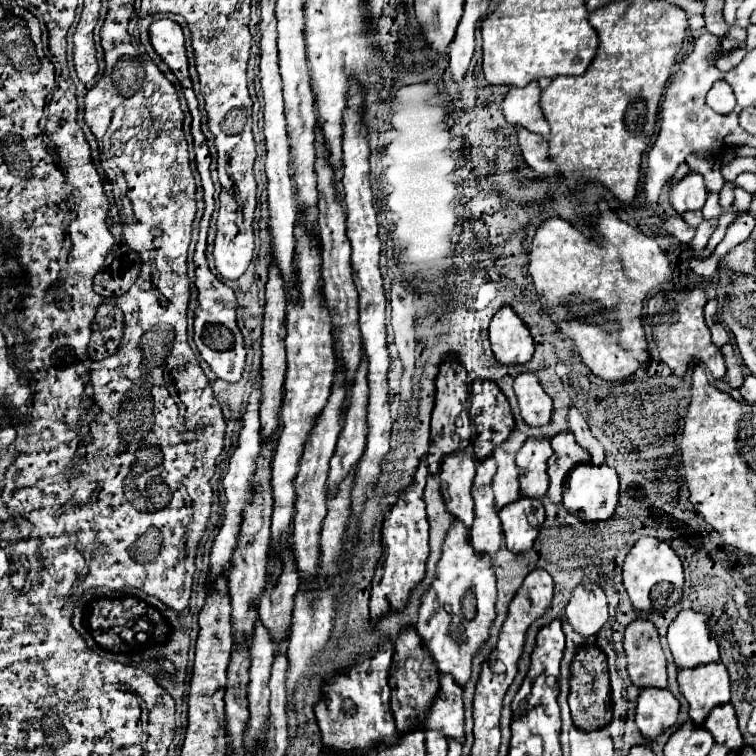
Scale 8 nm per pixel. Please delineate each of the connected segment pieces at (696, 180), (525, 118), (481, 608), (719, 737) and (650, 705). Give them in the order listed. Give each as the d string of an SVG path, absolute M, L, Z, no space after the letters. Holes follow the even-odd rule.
M688 171L686 177L672 185L670 191L670 203L672 207L682 215L684 211L698 211L706 203L706 185L700 173Z
M532 81L522 89L514 87L504 97L502 111L510 125L526 127L532 133L546 137L550 133L550 125L540 109L540 93L542 89L538 87L538 81Z
M454 521L452 529L448 529L444 545L442 545L442 557L436 567L436 579L432 581L430 589L422 595L420 615L416 623L416 631L420 633L424 647L430 651L436 667L440 673L450 673L458 685L466 685L470 679L470 665L472 655L478 651L478 647L488 639L488 629L494 613L496 603L496 577L492 569L492 559L482 557L480 553L474 553L474 547L470 545L470 531L462 521ZM472 591L476 595L476 617L464 619L462 615L462 597Z
M724 703L724 705L714 707L708 713L704 727L714 735L716 743L726 745L730 751L742 749L744 741L742 741L740 729L738 729L738 719L736 719L736 711L734 711L732 703Z
M642 689L636 707L636 725L646 739L658 737L678 717L678 699L668 689Z

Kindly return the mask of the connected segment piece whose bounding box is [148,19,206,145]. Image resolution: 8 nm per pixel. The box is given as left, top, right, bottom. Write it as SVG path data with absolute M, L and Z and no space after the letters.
M158 19L148 27L150 43L154 51L162 57L162 61L170 67L170 71L176 75L184 89L184 97L188 101L188 109L192 113L192 139L194 145L204 145L204 135L200 131L200 111L198 101L192 91L192 81L188 75L188 59L186 59L186 47L184 47L184 35L176 21L172 19Z

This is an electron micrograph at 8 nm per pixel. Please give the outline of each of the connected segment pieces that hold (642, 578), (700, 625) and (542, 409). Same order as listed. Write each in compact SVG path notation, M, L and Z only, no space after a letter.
M640 537L634 547L630 549L630 553L626 555L624 567L622 567L622 575L624 575L624 587L630 595L630 601L634 605L634 609L640 611L654 611L654 609L662 609L664 603L656 603L660 599L656 599L656 595L652 595L652 591L656 591L658 585L672 585L672 581L684 581L682 575L682 561L676 555L676 551L670 547L668 541L662 541L658 537Z
M682 609L670 623L668 645L680 669L720 661L718 643L708 629L708 617L694 609Z
M522 371L514 379L514 391L518 397L518 405L522 411L522 419L532 427L544 427L550 423L552 417L552 399L542 389L540 379L530 373Z

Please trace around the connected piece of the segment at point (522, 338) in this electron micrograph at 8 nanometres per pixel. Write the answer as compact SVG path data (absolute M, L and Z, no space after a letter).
M504 305L490 321L490 343L496 359L504 365L524 365L534 353L530 329L508 305Z

